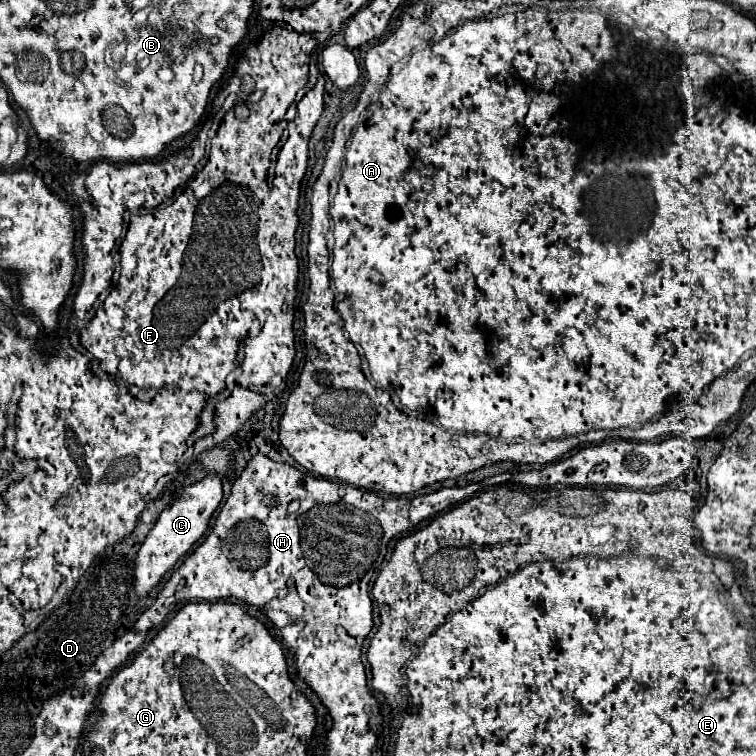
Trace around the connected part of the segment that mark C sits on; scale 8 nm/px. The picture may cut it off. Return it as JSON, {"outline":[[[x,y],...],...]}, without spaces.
{"outline":[[[209,474],[201,482],[185,488],[175,498],[175,502],[161,512],[161,516],[157,518],[155,526],[147,534],[147,538],[135,558],[133,576],[135,576],[135,594],[139,598],[147,598],[149,592],[161,582],[161,578],[179,562],[179,558],[183,558],[187,554],[187,550],[203,536],[221,498],[223,498],[221,478],[217,474]]]}

